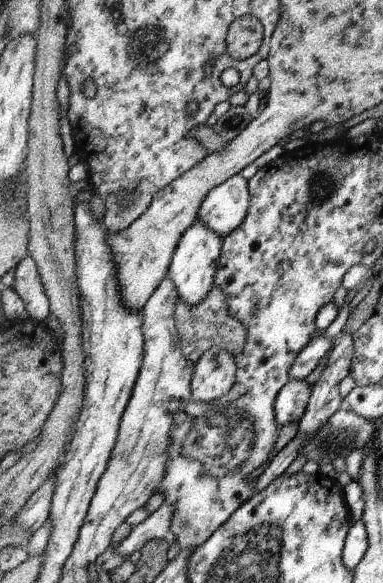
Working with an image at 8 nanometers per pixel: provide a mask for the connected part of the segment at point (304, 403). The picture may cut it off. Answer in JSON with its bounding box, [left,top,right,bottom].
[274,379,313,426]

